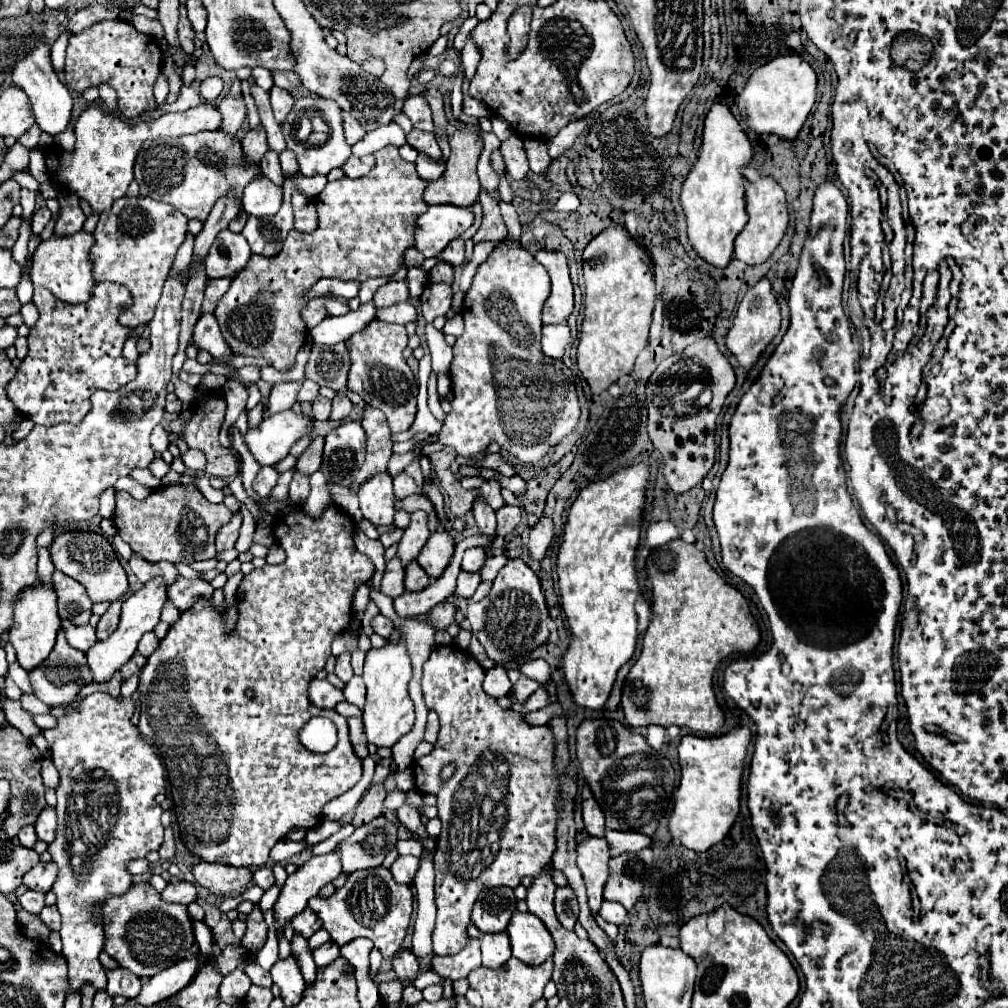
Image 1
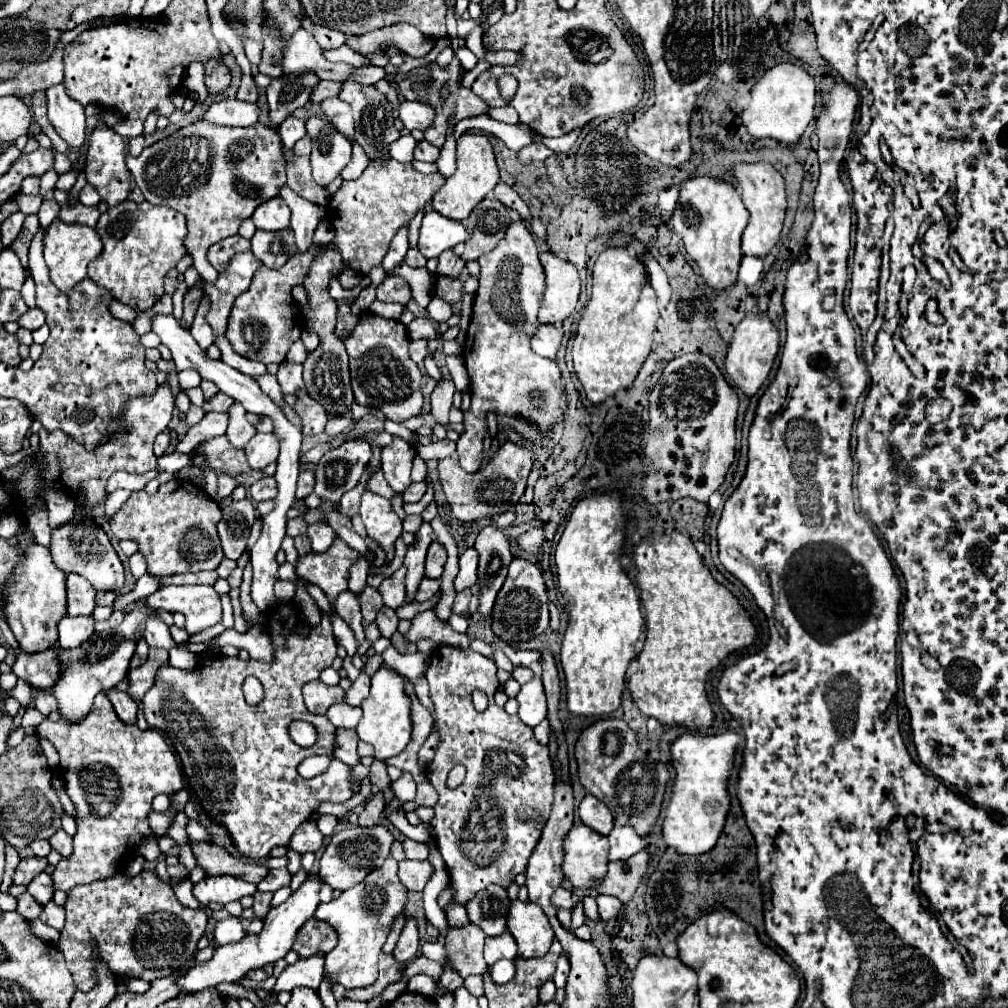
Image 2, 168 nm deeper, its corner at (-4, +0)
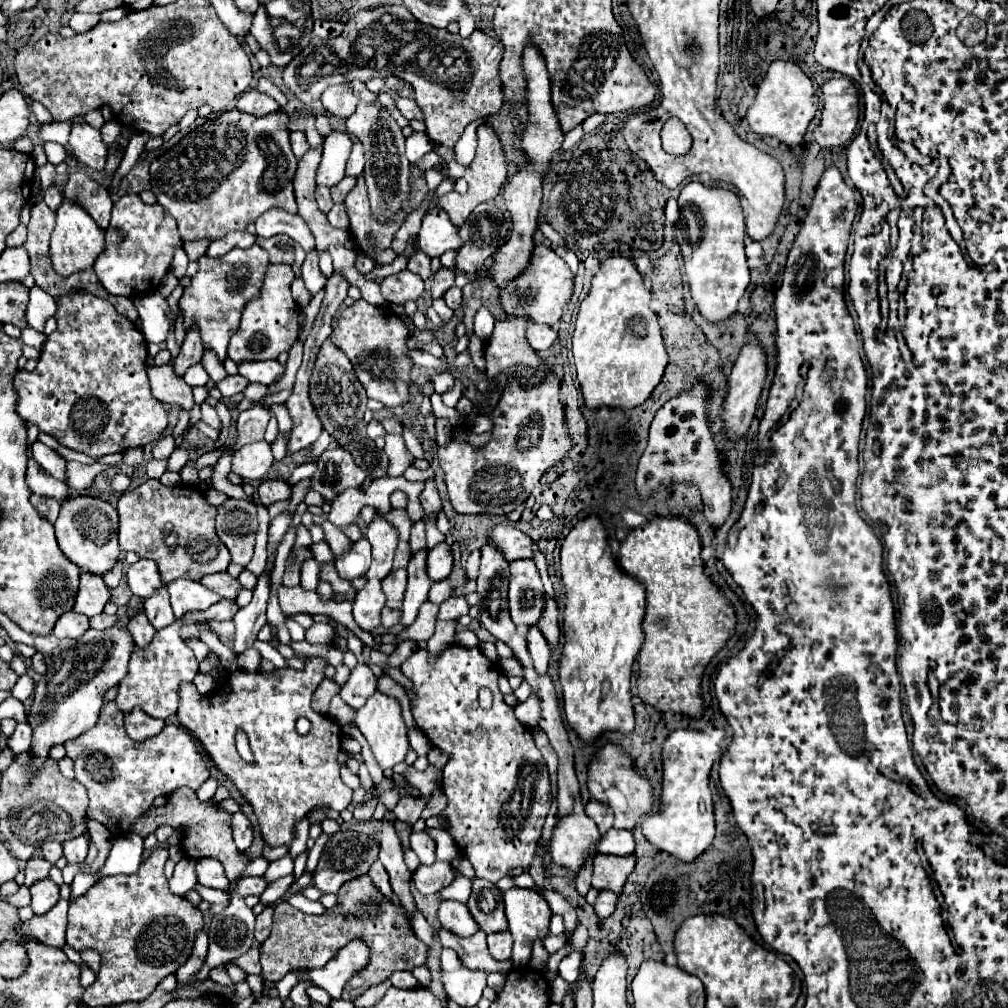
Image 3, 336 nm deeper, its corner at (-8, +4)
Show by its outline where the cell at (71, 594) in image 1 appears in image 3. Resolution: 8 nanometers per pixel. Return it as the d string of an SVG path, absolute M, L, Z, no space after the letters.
M85 572L85 574L81 574L79 594L77 594L73 610L91 618L91 616L103 612L109 598L111 598L111 592L109 592L107 584L103 582L103 578Z

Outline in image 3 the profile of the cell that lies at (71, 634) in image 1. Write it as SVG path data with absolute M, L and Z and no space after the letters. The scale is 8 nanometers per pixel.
M71 610L71 612L65 612L65 614L57 620L53 634L55 634L57 638L79 638L79 636L83 636L83 632L87 632L87 630L89 630L89 618Z

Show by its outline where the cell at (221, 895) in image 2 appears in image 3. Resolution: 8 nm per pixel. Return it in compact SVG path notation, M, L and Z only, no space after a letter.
M243 878L243 880L237 884L237 892L239 892L241 896L249 896L249 894L261 896L265 888L267 888L267 882L265 882L263 878Z

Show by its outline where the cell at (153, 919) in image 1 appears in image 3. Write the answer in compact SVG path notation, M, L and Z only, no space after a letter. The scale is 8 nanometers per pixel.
M157 846L131 876L107 876L95 882L75 904L69 906L69 926L67 926L67 944L71 948L95 948L101 952L103 962L93 986L83 992L83 1004L87 1006L109 1006L123 1002L141 1002L145 1000L155 986L169 974L177 972L189 958L195 934L203 930L203 914L187 898L175 896L169 890L163 866L169 858L169 850Z

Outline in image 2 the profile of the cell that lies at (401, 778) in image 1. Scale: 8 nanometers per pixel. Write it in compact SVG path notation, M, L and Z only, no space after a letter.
M379 790L371 802L365 804L365 810L359 814L359 824L361 826L373 826L377 824L381 812L383 812L383 806L385 806L385 794Z

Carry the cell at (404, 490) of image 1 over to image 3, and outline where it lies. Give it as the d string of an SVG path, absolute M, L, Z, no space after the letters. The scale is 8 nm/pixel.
M431 480L425 482L425 490L421 494L421 504L425 508L425 516L431 516L433 520L437 520L437 516L441 512L441 498L437 494L435 482L431 482Z

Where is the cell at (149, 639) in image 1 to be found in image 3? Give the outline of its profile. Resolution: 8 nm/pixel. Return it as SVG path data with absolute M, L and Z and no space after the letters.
M167 586L159 588L159 592L155 592L155 596L149 596L143 602L143 608L145 608L145 614L151 620L151 624L153 624L155 630L161 630L161 628L165 628L165 626L169 626L169 624L175 622L171 604L169 604Z

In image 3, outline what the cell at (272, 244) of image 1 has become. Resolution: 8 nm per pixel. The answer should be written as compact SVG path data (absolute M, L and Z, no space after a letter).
M277 234L269 240L257 238L257 244L269 252L271 264L289 264L293 266L293 272L299 274L299 268L305 260L305 250L295 240L291 240L287 234Z

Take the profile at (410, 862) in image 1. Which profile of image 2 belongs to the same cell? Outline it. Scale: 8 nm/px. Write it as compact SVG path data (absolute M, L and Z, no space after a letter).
M401 860L399 862L399 880L409 892L421 892L433 874L433 866L423 860Z

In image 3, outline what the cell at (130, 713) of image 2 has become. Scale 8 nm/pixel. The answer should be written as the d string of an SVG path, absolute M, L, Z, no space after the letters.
M135 708L135 712L125 716L125 728L131 740L135 742L143 742L155 734L159 734L165 726L165 720L155 720L143 712L139 712L139 708Z

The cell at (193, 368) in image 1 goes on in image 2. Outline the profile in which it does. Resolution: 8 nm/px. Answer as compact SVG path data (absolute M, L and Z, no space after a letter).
M183 370L183 372L179 372L179 384L181 384L181 388L193 388L193 386L199 386L199 382L201 382L201 376L195 370Z

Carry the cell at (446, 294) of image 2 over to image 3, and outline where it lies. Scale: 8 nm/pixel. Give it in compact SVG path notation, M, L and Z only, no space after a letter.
M457 286L449 288L449 290L445 292L443 300L445 300L445 304L447 304L451 310L457 310L457 308L461 306L461 302L463 302L463 298L461 298L461 290L459 290Z

